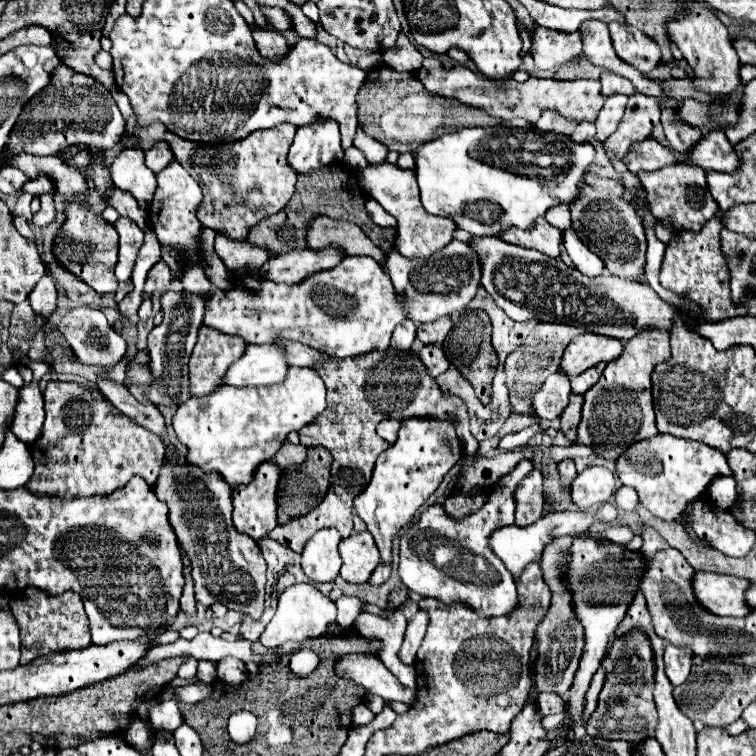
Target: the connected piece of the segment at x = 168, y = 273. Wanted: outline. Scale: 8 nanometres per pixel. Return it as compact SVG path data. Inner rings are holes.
M160 260L146 278L144 292L166 292L166 288L172 286L172 270L164 260Z

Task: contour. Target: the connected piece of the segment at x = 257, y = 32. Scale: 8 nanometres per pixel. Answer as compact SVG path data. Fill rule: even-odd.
M254 24L254 26L252 26L252 36L254 36L254 42L256 42L258 50L260 50L262 56L266 56L268 60L282 58L282 56L288 52L286 40L284 40L274 28L268 28L268 26L262 28L262 26Z

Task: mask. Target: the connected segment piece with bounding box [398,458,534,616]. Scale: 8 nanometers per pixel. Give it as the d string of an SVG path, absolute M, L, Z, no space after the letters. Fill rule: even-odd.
M526 458L520 460L512 472L502 476L494 484L494 488L486 492L486 502L482 504L482 508L478 512L464 516L462 520L452 518L444 510L444 502L436 502L434 506L424 510L420 520L402 532L402 538L404 540L408 538L412 542L402 544L402 538L400 538L398 574L402 582L408 586L408 590L420 596L432 596L444 604L466 604L466 608L470 608L478 616L510 616L512 612L516 612L518 592L516 592L514 578L510 576L502 560L498 560L492 554L488 546L488 536L500 526L514 524L514 512L516 512L514 488L532 470L534 470L534 464L530 460ZM420 542L430 542L430 554L426 554L426 548L424 552L420 552ZM404 548L412 550L410 554L418 554L420 556L418 562L410 562L410 558L408 562L404 562L402 560ZM446 572L474 572L474 574L462 582L462 580L456 580L454 576L448 576Z

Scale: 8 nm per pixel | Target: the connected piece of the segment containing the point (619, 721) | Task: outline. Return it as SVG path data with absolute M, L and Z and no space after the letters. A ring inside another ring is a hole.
M626 632L626 636L616 636L602 660L606 668L606 684L598 696L598 708L586 722L586 732L590 736L598 734L610 740L642 740L654 734L656 728L656 708L654 708L654 652L650 652L650 640L644 632Z

